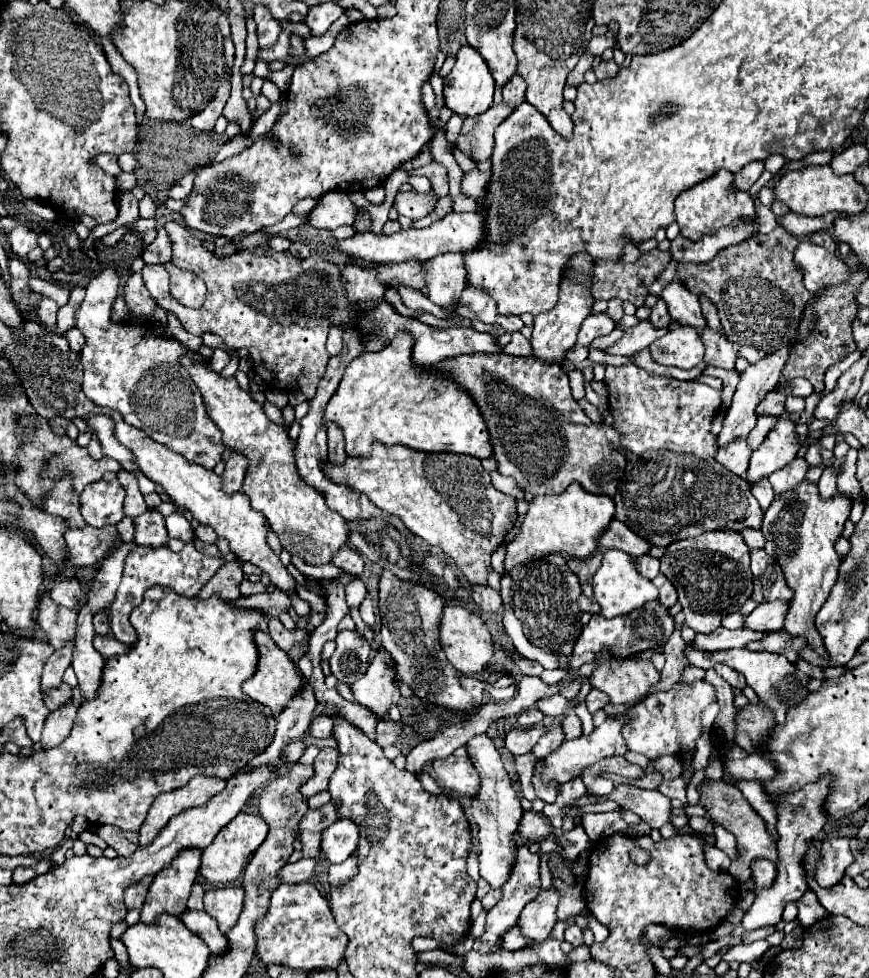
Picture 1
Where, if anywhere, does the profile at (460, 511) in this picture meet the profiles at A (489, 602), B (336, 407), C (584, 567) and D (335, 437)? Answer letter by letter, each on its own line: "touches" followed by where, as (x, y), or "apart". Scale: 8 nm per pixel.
A: touches (479, 585)
B: touches (413, 450)
C: apart
D: touches (336, 464)

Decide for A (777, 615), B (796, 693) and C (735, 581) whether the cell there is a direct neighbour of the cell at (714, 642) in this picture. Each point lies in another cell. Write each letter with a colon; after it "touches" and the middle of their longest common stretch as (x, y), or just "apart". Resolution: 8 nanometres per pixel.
A: touches (754, 630)
B: touches (714, 651)
C: touches (709, 632)

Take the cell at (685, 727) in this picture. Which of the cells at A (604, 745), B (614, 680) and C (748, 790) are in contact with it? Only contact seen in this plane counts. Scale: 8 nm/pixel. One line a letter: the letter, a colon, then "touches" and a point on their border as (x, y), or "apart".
A: touches (620, 730)
B: touches (643, 699)
C: apart

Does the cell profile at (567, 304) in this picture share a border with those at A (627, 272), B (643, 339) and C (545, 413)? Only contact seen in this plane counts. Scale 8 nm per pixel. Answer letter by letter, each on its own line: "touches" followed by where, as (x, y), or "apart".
A: touches (590, 281)
B: apart
C: touches (545, 362)

